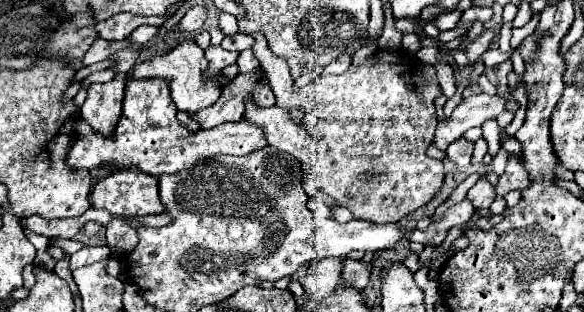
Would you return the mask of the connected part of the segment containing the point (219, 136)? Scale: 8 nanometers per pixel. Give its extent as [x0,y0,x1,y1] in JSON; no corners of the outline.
[68,79,268,175]

